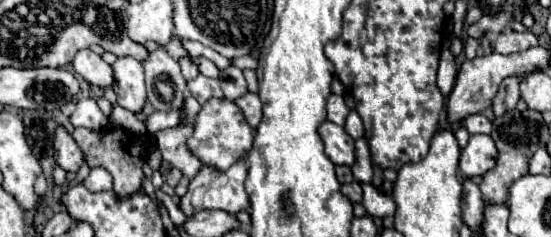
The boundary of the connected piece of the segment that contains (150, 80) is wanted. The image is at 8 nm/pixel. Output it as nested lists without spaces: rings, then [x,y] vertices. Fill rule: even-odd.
[[[164,47],[156,49],[150,53],[148,61],[144,63],[144,69],[146,69],[146,87],[148,87],[148,99],[150,103],[154,105],[156,111],[174,111],[174,109],[180,109],[182,107],[182,101],[184,101],[184,89],[186,89],[186,81],[180,73],[180,65],[178,61],[174,61],[166,51]],[[160,75],[168,75],[172,85],[174,85],[174,99],[170,103],[164,103],[162,97],[158,95],[154,83]]]

